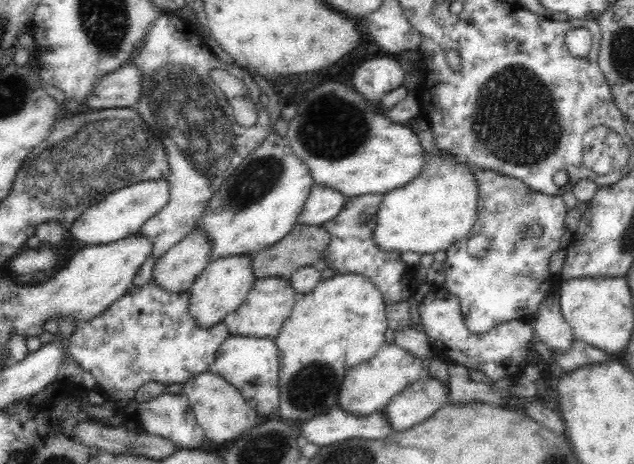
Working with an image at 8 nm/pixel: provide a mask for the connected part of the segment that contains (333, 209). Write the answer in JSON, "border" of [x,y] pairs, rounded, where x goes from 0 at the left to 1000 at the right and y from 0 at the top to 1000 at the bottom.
{"border":[[[495,397],[470,466],[470,481],[508,489],[514,476],[536,461],[547,429],[533,409]]]}

